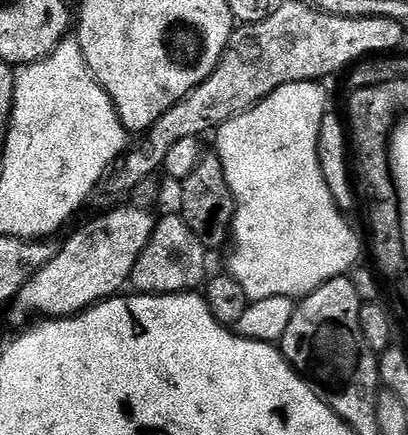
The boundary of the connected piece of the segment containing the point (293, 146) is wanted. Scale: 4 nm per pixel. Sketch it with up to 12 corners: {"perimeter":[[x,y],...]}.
{"perimeter":[[319,81],[214,134],[226,270],[299,300],[359,263],[318,160]]}

